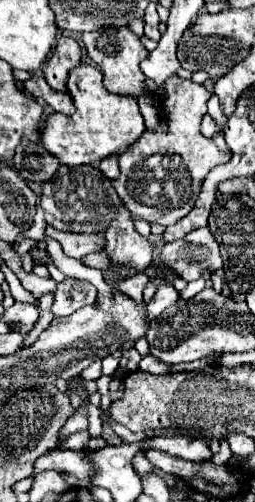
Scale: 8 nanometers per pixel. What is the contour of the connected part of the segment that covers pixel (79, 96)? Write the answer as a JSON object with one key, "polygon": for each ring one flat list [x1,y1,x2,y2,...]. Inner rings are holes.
{"polygon":[[81,64,73,68,67,80,67,88,77,108,75,114,63,116,53,112,47,118,43,126,43,136,41,136,43,148,47,148,53,156,57,156,61,164,67,164,67,166,97,164,107,156,117,156,125,152,143,134,145,124,143,124,143,116,139,112,137,100,107,92,103,86,103,74,95,66]]}

